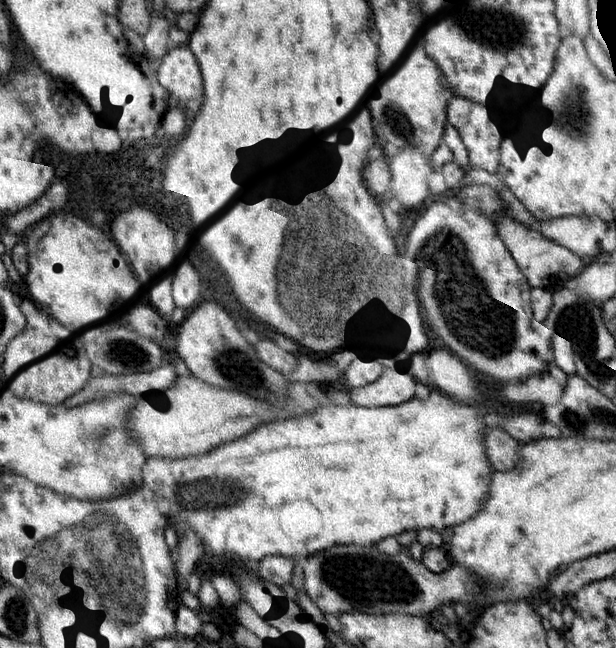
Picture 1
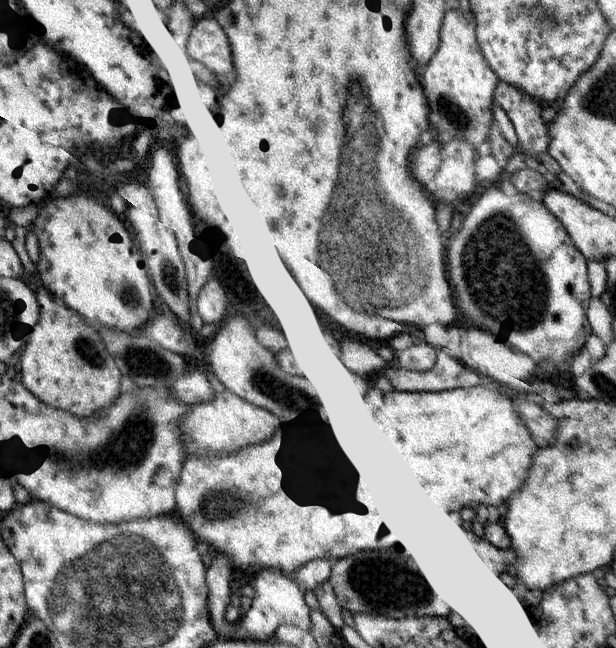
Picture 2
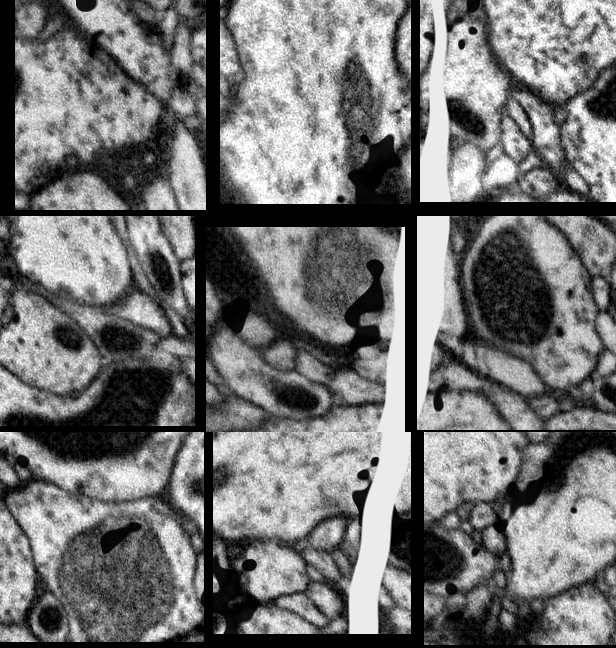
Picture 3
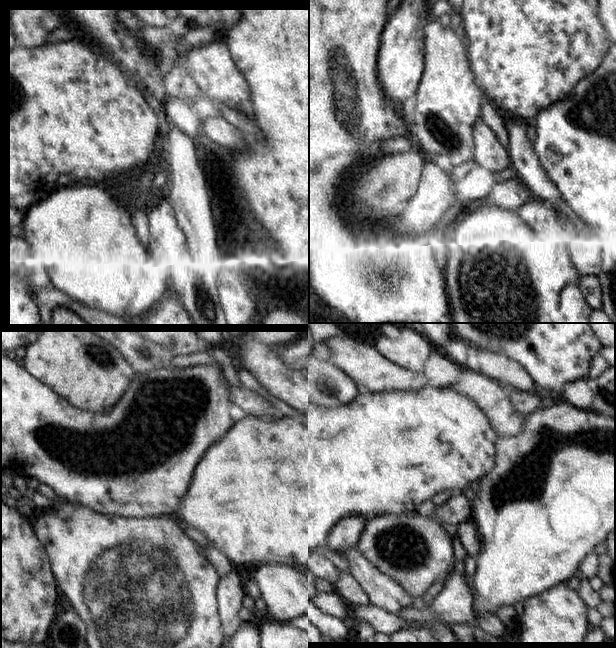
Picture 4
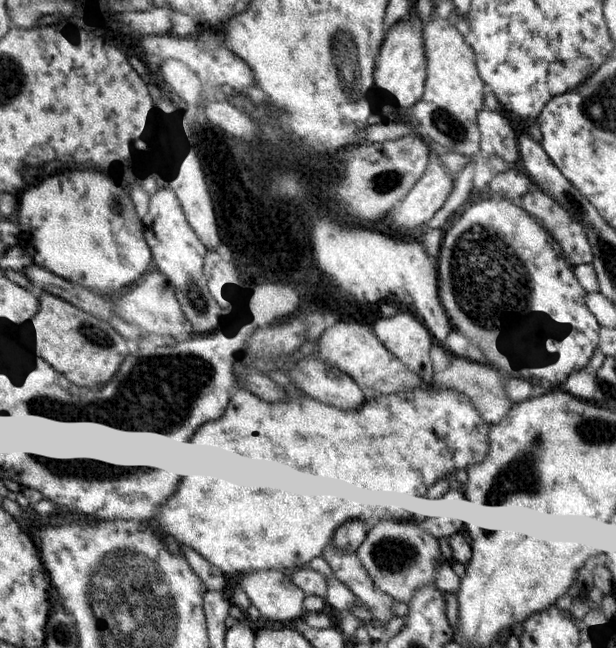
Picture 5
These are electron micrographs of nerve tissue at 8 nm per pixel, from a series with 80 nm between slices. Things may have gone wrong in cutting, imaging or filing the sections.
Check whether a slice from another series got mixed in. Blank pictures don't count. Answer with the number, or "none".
none

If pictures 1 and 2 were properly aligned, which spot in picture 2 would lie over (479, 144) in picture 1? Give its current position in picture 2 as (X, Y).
(530, 128)

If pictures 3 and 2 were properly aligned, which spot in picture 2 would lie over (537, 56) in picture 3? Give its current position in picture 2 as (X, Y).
(518, 59)

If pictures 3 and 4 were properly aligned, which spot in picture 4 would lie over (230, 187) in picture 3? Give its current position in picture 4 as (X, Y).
(230, 210)

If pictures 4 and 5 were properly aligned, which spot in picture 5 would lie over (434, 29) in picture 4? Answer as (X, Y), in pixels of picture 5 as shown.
(440, 26)

